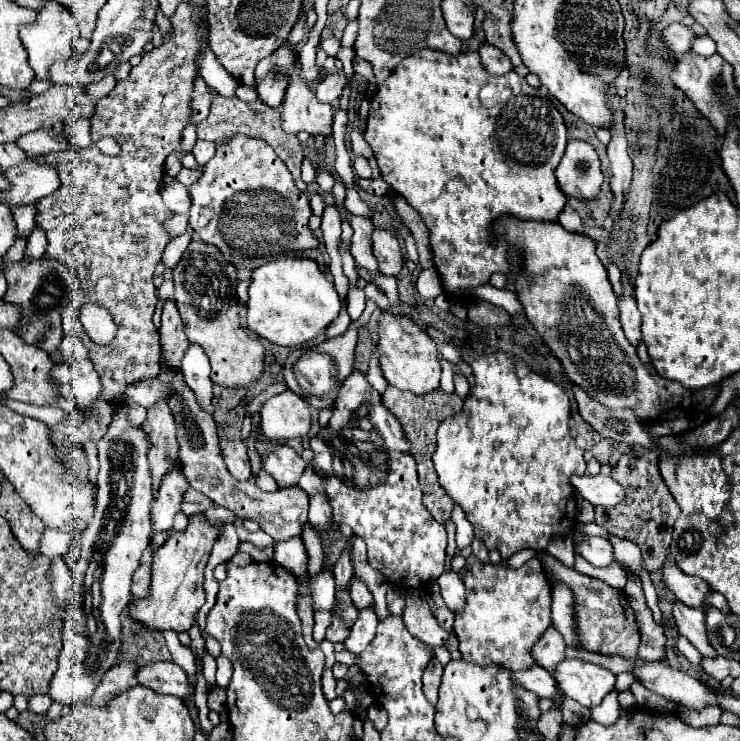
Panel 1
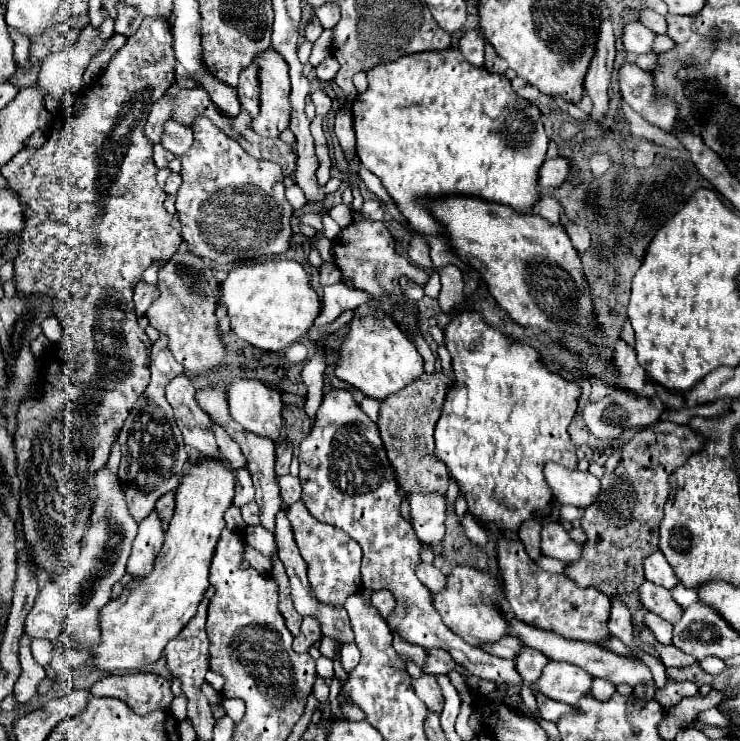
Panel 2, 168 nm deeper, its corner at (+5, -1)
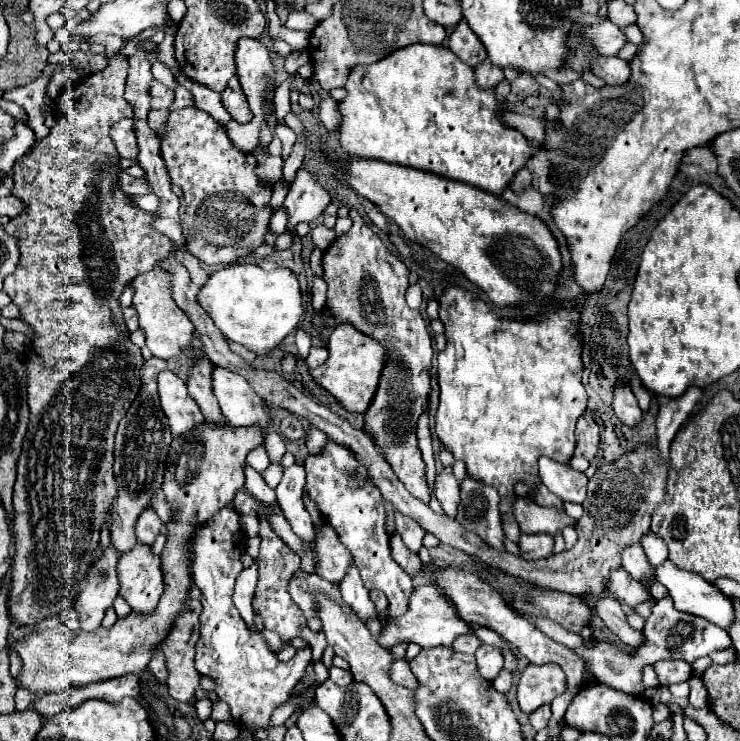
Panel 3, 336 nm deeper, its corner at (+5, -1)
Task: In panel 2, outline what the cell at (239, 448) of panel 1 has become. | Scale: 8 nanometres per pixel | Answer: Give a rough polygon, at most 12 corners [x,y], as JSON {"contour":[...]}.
{"contour":[[185,375],[167,383],[165,397],[185,443],[219,459],[213,423],[195,403]]}

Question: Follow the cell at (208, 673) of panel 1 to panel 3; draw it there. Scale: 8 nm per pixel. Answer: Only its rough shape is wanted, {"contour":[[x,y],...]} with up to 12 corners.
{"contour":[[201,697],[195,703],[201,721],[211,717],[211,699]]}

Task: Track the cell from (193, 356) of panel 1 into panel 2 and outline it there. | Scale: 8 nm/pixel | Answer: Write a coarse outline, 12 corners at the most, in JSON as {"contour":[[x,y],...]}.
{"contour":[[215,427],[217,447],[231,469],[247,467],[239,445]]}

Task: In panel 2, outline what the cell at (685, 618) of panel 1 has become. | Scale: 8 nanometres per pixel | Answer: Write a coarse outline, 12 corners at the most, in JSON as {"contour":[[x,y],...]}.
{"contour":[[641,583],[639,601],[647,611],[675,623],[683,613],[663,587]]}

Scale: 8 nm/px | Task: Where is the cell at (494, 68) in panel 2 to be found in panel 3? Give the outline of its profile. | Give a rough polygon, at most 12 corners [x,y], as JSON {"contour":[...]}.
{"contour":[[489,59],[475,67],[477,85],[495,89],[503,81],[503,69]]}

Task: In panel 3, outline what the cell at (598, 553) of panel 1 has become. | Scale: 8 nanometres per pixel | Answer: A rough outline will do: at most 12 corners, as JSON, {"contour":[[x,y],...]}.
{"contour":[[521,535],[523,559],[553,555],[551,535]]}

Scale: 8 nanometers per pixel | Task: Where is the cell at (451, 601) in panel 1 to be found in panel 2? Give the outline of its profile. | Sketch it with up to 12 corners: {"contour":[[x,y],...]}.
{"contour":[[419,563],[415,575],[431,593],[443,589],[445,575],[429,563]]}

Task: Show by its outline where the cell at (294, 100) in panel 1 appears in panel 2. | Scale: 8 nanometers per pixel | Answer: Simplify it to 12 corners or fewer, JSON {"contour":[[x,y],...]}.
{"contour":[[271,47],[255,55],[259,115],[251,129],[279,137],[289,127],[289,67]]}

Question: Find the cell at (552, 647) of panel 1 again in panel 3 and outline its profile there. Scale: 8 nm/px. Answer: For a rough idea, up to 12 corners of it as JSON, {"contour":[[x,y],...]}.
{"contour":[[461,635],[451,645],[457,653],[475,653],[483,641]]}

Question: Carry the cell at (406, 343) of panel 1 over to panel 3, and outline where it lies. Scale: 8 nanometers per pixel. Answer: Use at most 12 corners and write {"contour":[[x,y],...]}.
{"contour":[[349,323],[333,329],[313,379],[365,413],[387,349]]}

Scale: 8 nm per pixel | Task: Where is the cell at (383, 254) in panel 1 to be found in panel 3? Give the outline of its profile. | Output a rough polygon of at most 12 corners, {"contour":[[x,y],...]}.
{"contour":[[351,207],[323,253],[327,325],[389,349],[365,427],[429,503],[415,427],[431,335],[407,265]]}

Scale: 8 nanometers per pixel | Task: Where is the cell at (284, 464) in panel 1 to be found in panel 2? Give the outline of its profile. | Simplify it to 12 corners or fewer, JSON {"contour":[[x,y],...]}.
{"contour":[[295,475],[279,477],[285,505],[301,501],[301,481]]}

